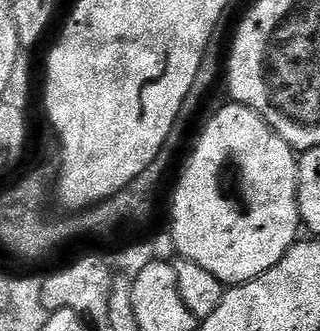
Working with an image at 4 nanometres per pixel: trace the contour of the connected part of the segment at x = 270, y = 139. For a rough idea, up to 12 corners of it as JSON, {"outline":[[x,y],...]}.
{"outline":[[236,102],[174,191],[175,252],[237,285],[299,238],[299,156]]}

